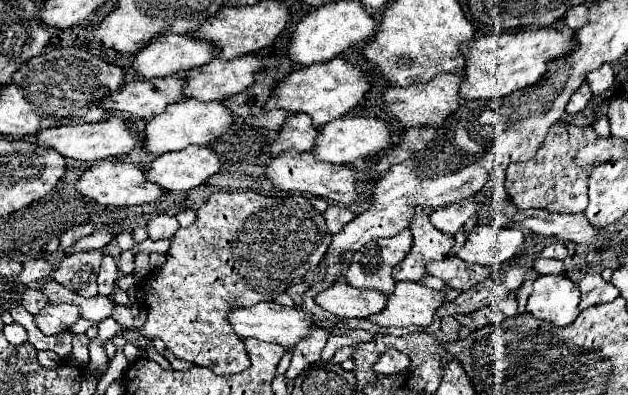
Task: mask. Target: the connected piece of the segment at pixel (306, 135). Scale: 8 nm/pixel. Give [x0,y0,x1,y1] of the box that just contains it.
[271,114,319,154]

